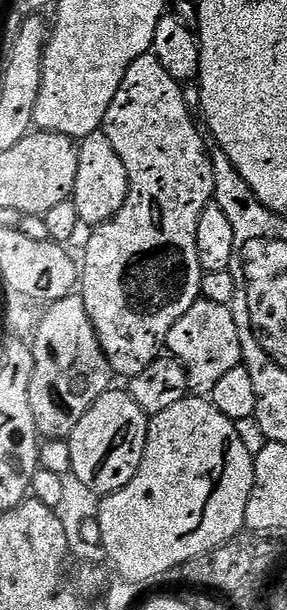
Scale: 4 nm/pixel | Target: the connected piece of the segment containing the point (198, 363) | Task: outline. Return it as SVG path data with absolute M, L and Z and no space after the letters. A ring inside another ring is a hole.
M206 299L197 300L194 306L190 306L190 310L186 310L186 314L176 323L174 330L170 330L168 335L167 351L175 356L188 374L188 386L191 395L211 397L214 386L218 386L218 381L226 375L229 370L241 367L244 355L242 354L242 346L238 338L238 326L232 317L232 309L226 304L215 304Z

